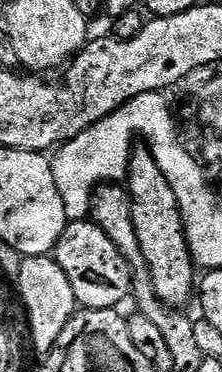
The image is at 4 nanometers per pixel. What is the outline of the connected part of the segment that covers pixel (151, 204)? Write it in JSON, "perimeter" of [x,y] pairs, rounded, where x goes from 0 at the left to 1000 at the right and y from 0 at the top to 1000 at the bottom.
{"perimeter":[[[667,392],[626,395],[586,414],[572,452],[572,511],[599,543],[608,632],[626,637],[626,669],[671,723],[689,774],[761,823],[815,831],[878,793],[878,710],[833,634],[833,597],[788,530],[788,508],[770,508],[752,476],[734,476],[716,433],[698,433]]]}

